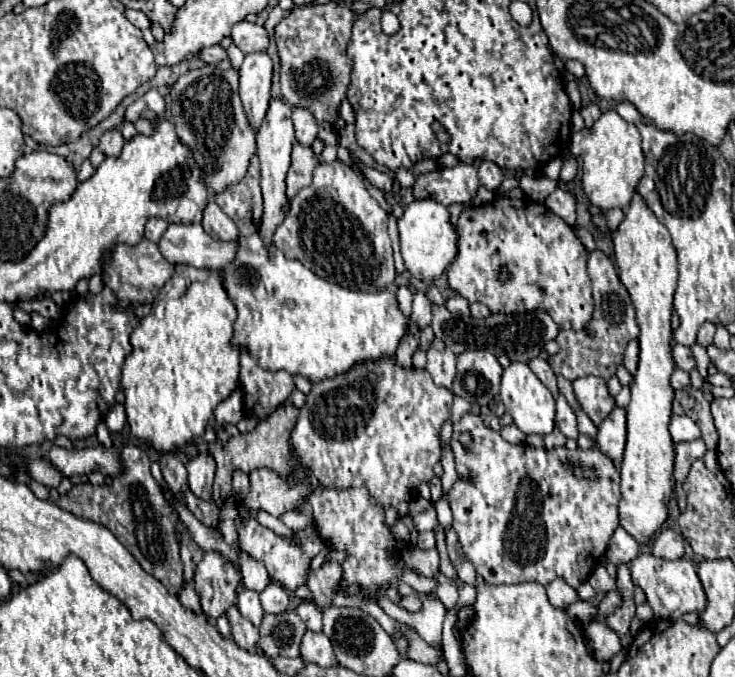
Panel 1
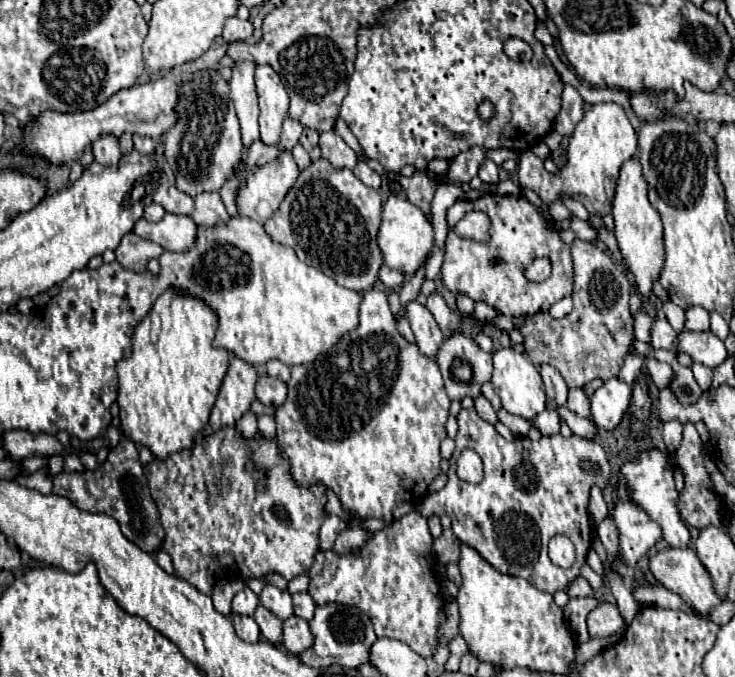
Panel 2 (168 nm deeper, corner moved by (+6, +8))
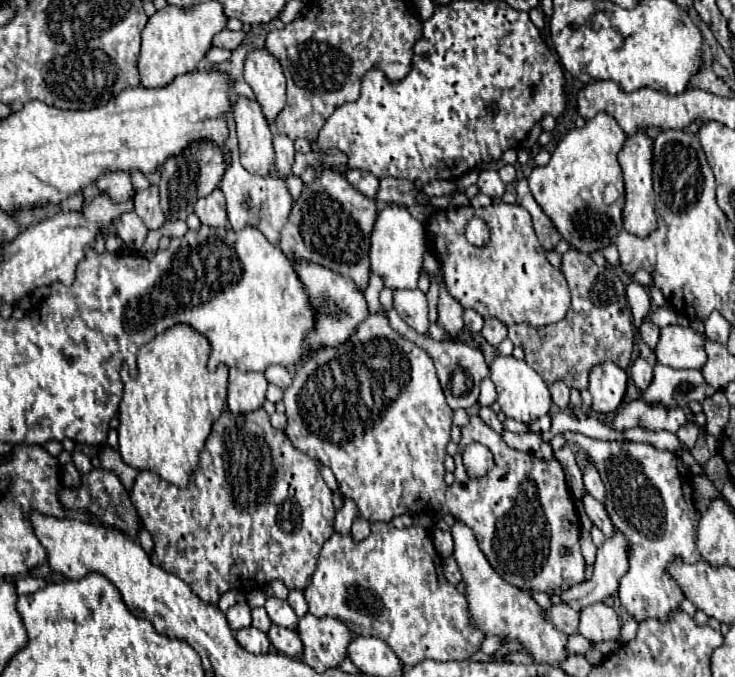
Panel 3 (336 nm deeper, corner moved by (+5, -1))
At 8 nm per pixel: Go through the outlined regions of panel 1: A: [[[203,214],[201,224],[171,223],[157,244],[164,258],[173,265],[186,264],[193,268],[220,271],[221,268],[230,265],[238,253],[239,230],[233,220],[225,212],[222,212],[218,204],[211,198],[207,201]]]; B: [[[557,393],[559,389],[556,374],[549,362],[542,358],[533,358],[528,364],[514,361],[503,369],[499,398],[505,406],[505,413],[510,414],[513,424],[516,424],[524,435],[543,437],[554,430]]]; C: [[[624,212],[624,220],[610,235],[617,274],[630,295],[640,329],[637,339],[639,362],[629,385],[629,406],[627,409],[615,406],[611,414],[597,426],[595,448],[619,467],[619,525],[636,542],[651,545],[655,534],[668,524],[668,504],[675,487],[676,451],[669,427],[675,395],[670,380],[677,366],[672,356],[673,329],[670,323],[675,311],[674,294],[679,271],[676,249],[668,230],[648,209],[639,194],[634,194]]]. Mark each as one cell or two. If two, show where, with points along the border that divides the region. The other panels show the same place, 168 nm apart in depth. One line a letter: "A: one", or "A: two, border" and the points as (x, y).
A: two, border (201, 224), (203, 229), (215, 239), (238, 239)
B: two, border (528, 364), (529, 369), (555, 394)
C: two, border (626, 409), (626, 438), (619, 466)

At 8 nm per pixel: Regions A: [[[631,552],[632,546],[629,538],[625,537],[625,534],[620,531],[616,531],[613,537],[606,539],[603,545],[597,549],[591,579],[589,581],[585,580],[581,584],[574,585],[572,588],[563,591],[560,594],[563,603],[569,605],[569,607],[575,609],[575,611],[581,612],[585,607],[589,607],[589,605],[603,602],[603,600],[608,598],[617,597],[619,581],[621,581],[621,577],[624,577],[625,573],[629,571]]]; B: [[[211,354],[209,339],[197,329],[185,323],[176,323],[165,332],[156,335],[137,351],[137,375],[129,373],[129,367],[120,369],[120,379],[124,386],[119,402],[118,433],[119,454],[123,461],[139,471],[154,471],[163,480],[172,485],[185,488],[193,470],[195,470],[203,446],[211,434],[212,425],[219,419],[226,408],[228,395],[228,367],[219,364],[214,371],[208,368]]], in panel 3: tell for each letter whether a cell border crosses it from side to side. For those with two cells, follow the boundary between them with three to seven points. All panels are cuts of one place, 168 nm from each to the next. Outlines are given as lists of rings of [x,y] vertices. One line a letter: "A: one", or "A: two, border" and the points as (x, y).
A: one
B: one

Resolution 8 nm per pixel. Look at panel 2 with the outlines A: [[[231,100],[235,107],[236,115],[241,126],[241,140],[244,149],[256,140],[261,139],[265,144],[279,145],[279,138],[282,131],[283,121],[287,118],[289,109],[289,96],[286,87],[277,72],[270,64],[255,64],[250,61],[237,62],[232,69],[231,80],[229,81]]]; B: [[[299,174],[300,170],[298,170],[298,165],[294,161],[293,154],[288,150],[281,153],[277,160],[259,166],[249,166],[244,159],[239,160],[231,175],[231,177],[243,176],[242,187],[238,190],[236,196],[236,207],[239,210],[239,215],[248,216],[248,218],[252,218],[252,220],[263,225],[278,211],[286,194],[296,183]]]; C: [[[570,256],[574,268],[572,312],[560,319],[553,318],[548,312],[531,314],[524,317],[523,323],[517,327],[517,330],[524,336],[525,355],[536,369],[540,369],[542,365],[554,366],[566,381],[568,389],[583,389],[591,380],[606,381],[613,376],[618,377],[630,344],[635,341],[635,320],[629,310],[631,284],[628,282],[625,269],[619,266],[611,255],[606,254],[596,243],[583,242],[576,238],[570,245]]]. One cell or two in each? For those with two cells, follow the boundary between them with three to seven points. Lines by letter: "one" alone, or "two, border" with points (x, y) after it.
A: two, border (256, 64), (253, 77), (258, 100), (258, 128), (261, 138)
B: one
C: one

